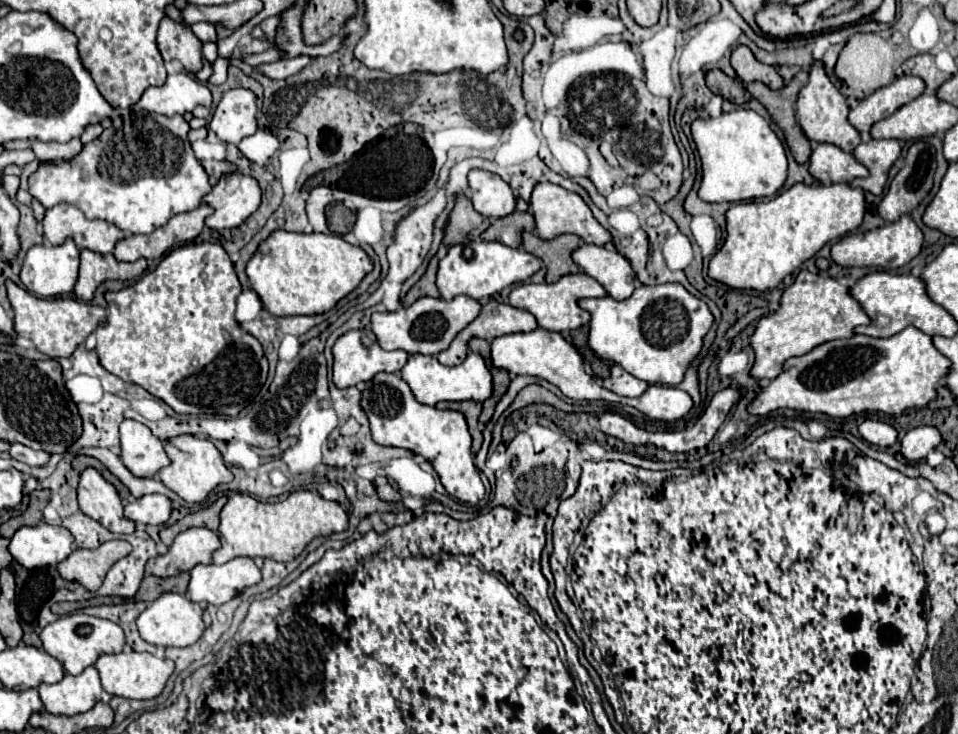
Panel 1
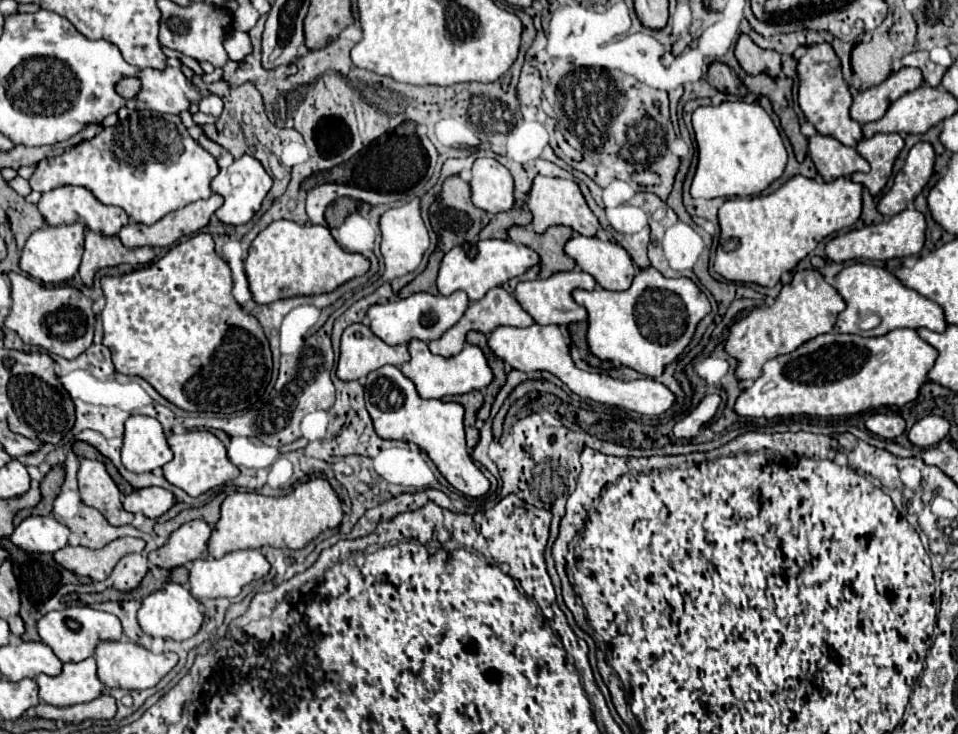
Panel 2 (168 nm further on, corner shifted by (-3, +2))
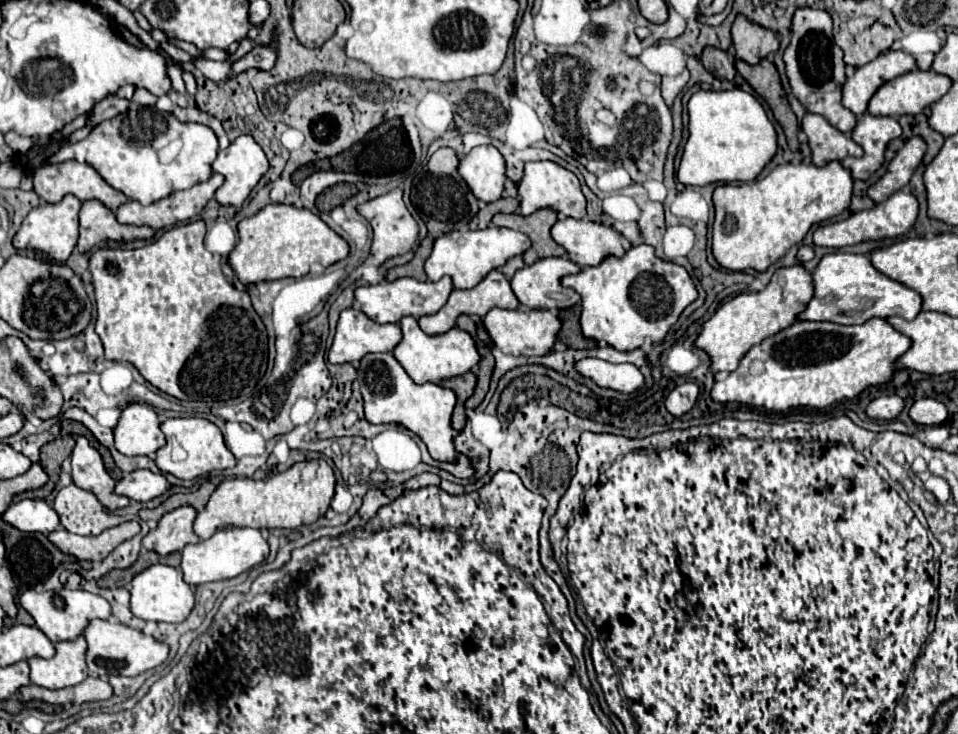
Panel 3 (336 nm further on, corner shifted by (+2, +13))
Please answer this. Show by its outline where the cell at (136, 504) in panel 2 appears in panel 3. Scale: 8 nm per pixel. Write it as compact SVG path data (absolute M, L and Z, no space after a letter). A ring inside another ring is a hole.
M134 470L116 484L118 494L138 502L148 502L156 496L162 496L166 490L168 480L162 474L154 474L150 470Z

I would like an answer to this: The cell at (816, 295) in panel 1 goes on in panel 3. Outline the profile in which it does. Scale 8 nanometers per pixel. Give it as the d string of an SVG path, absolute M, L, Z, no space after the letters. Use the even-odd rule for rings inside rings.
M800 264L790 268L778 268L770 284L762 292L742 292L724 302L716 314L702 324L702 330L694 342L696 348L710 356L712 372L732 372L738 368L738 360L764 338L778 334L798 320L798 312L806 308L812 296L812 274Z

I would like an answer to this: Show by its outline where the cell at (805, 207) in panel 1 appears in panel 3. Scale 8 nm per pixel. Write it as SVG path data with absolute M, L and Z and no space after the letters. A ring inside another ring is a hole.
M828 162L826 166L814 164L780 164L766 178L746 182L740 186L720 184L714 190L716 218L712 226L712 254L716 262L726 270L758 270L764 272L776 260L780 260L790 246L802 242L806 232L832 216L838 216L850 206L852 176L840 162Z

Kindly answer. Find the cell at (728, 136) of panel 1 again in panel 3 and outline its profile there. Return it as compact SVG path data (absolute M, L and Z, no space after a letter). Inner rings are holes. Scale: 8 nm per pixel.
M698 90L688 100L688 140L676 172L686 186L712 182L750 182L776 154L776 130L762 104L742 90Z

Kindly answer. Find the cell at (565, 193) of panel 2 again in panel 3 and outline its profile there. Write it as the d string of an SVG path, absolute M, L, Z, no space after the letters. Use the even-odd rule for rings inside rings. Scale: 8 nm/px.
M528 162L524 168L524 176L516 186L518 186L522 216L528 216L540 208L552 208L552 210L564 212L566 216L572 216L572 218L586 216L586 198L580 190L578 178L556 162Z

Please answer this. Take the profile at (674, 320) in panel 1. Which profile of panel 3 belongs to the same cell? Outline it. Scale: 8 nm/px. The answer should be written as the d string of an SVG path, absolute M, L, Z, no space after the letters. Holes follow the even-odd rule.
M648 244L632 246L620 258L606 256L598 266L588 266L588 268L582 268L578 274L564 276L562 286L574 288L582 298L580 324L582 324L584 336L592 338L596 342L602 342L602 344L610 344L616 350L634 350L634 348L642 346L646 338L652 338L652 342L662 342L664 336L668 334L668 330L672 328L672 324L682 314L682 310L698 298L696 286L694 286L690 274L686 272L686 268L682 268L674 262L660 260L652 252L652 246L648 246Z

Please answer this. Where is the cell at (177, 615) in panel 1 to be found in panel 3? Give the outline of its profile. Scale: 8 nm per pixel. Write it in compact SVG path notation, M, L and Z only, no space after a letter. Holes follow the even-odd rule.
M154 564L134 576L130 588L130 610L134 616L154 622L184 622L192 612L192 608L194 608L194 592L182 580L182 572L178 568L166 564Z

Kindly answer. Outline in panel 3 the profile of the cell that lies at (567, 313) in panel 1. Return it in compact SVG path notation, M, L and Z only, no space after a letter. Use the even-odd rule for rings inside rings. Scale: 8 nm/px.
M560 256L560 258L542 258L538 262L534 262L532 266L524 266L522 270L518 270L512 278L512 290L518 298L520 304L528 306L528 308L544 308L544 310L562 310L562 308L570 308L574 304L580 302L580 296L572 290L572 288L564 288L560 284L560 278L566 274L574 274L578 272L580 266L574 264L568 256Z

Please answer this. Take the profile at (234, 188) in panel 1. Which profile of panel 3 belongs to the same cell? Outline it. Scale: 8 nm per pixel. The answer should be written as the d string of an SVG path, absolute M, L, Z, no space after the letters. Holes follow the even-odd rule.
M242 134L234 142L230 142L230 146L226 150L218 152L218 158L212 164L212 170L224 176L224 184L216 190L216 200L224 206L242 206L244 200L250 196L252 188L266 174L268 158L266 158L264 150L260 148L260 144L250 134Z

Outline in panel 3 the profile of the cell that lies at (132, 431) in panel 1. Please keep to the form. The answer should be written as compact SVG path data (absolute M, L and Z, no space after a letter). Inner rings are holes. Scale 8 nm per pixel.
M132 402L122 408L114 438L118 452L126 456L148 456L166 444L154 408L144 402Z

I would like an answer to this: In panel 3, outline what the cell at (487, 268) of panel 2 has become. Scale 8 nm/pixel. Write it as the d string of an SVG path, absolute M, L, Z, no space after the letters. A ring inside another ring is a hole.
M488 226L484 230L466 230L466 232L450 232L440 236L434 242L432 254L426 258L424 270L428 280L436 282L442 276L450 276L454 288L474 288L482 278L494 270L502 268L512 256L524 254L530 248L530 238L518 230Z

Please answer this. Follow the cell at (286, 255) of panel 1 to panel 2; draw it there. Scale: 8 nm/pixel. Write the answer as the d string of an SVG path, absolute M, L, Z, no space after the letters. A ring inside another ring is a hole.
M273 221L251 243L245 259L245 273L253 293L253 301L267 305L281 297L331 293L343 283L369 271L369 259L361 253L345 251L337 245L327 227L297 225L293 221ZM287 263L295 263L287 267Z

